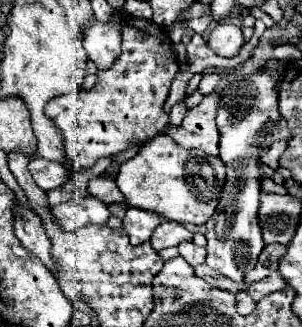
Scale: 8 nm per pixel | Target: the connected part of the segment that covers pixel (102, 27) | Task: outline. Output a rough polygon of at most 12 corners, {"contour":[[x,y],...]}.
{"contour":[[93,21],[85,49],[97,69],[121,55],[121,23]]}

